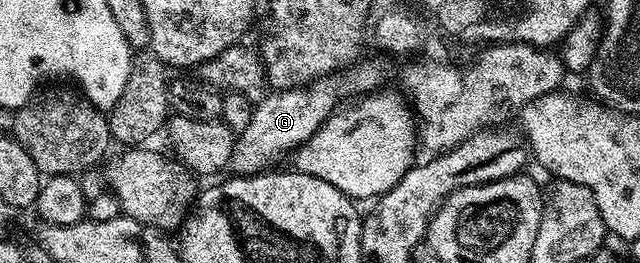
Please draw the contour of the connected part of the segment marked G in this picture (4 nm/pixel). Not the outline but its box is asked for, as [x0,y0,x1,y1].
[229,58,385,176]

